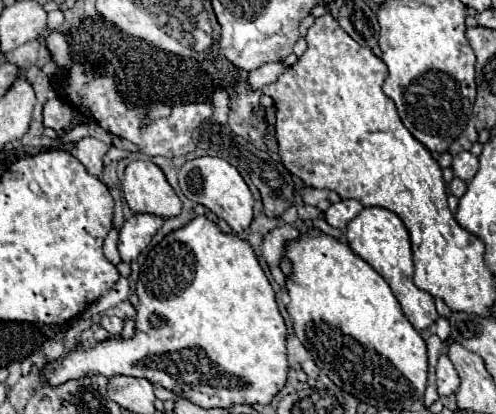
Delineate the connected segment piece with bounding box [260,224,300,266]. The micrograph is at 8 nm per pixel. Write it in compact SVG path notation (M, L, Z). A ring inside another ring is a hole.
M278 226L274 230L270 230L268 234L264 234L262 240L262 256L268 262L268 266L278 266L280 260L284 258L284 244L292 238L296 238L300 232L292 226Z

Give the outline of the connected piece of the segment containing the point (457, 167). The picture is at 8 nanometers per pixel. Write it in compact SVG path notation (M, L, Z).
M460 152L454 156L452 160L452 172L456 178L470 182L474 178L474 174L478 172L478 158L472 156L470 152Z

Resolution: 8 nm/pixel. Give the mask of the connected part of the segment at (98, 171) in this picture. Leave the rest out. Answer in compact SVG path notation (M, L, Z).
M82 138L72 146L72 154L86 166L86 170L94 176L102 176L104 172L104 156L110 150L110 144L96 138Z

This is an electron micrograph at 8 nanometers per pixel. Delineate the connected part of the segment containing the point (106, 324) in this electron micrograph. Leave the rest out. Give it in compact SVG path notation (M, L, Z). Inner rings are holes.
M102 316L100 326L106 328L112 336L118 336L122 332L122 320L118 316Z

